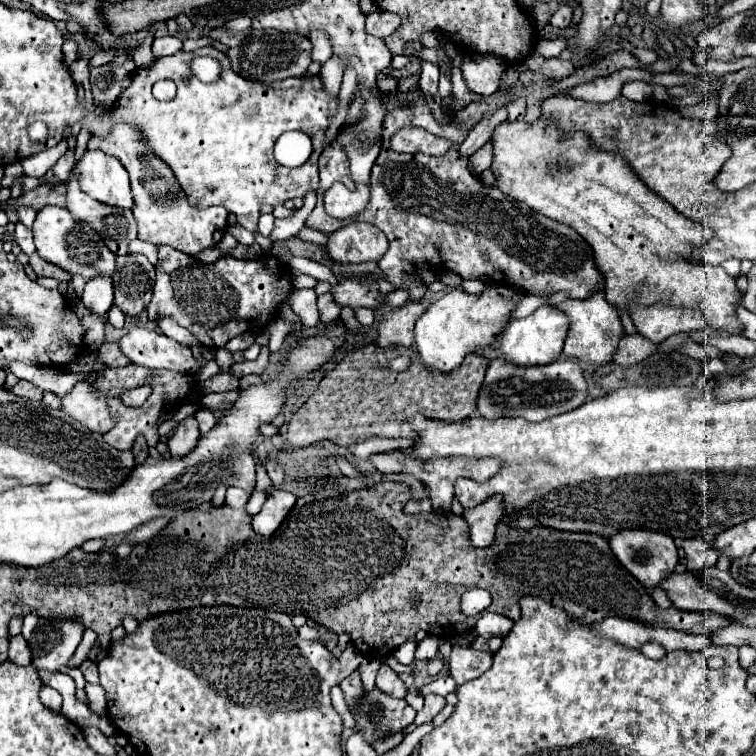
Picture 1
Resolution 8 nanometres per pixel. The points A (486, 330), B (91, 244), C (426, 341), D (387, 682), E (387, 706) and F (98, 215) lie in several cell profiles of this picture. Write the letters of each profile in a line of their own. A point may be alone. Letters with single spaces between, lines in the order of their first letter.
A C
B
D
E
F

